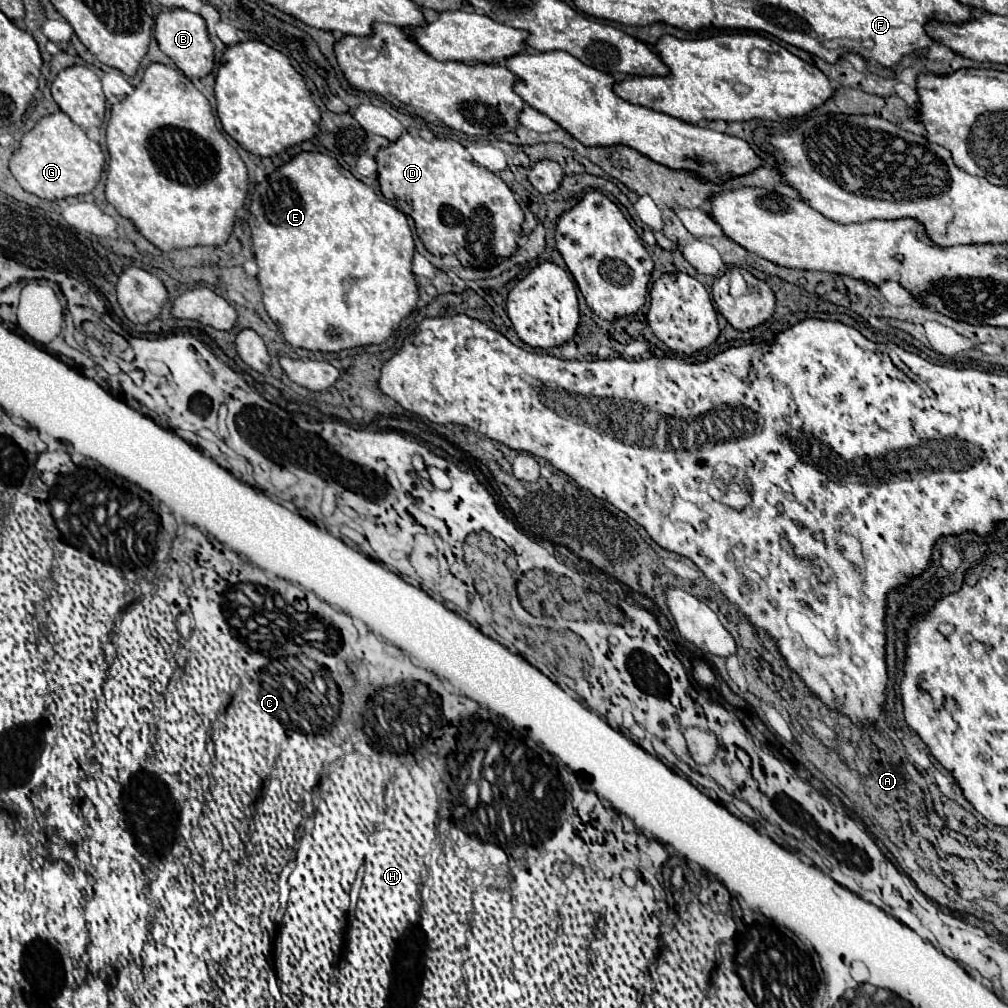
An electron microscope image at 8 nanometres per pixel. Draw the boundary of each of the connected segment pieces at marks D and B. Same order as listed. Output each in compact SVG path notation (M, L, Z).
M405 132L399 140L379 150L377 166L383 196L389 204L415 220L415 230L431 254L453 254L461 266L489 270L517 252L517 238L521 236L523 224L521 206L513 198L509 186L497 174L475 164L471 154L459 142L439 138L427 142L421 136L411 136Z
M175 8L169 12L159 14L157 22L155 22L155 38L159 48L177 64L177 68L189 78L205 78L215 64L215 56L213 56L213 42L209 38L205 20L199 14L187 12L183 8Z

